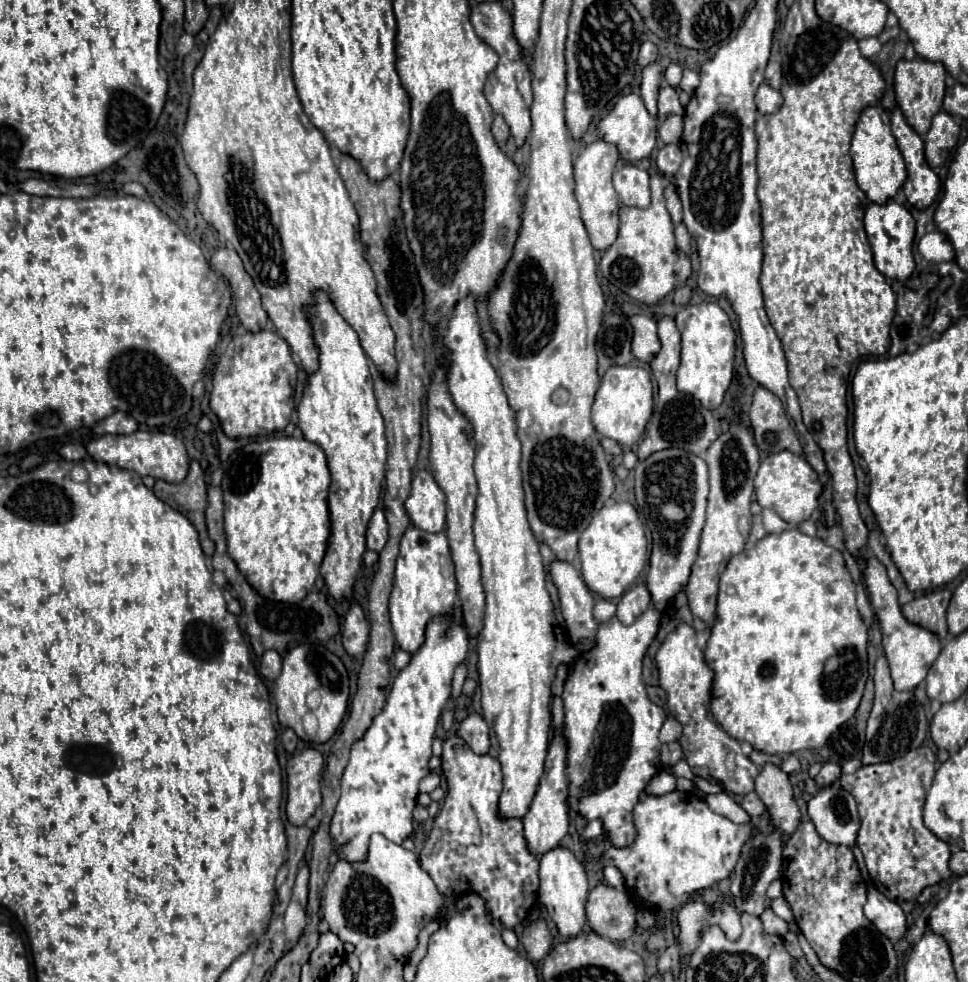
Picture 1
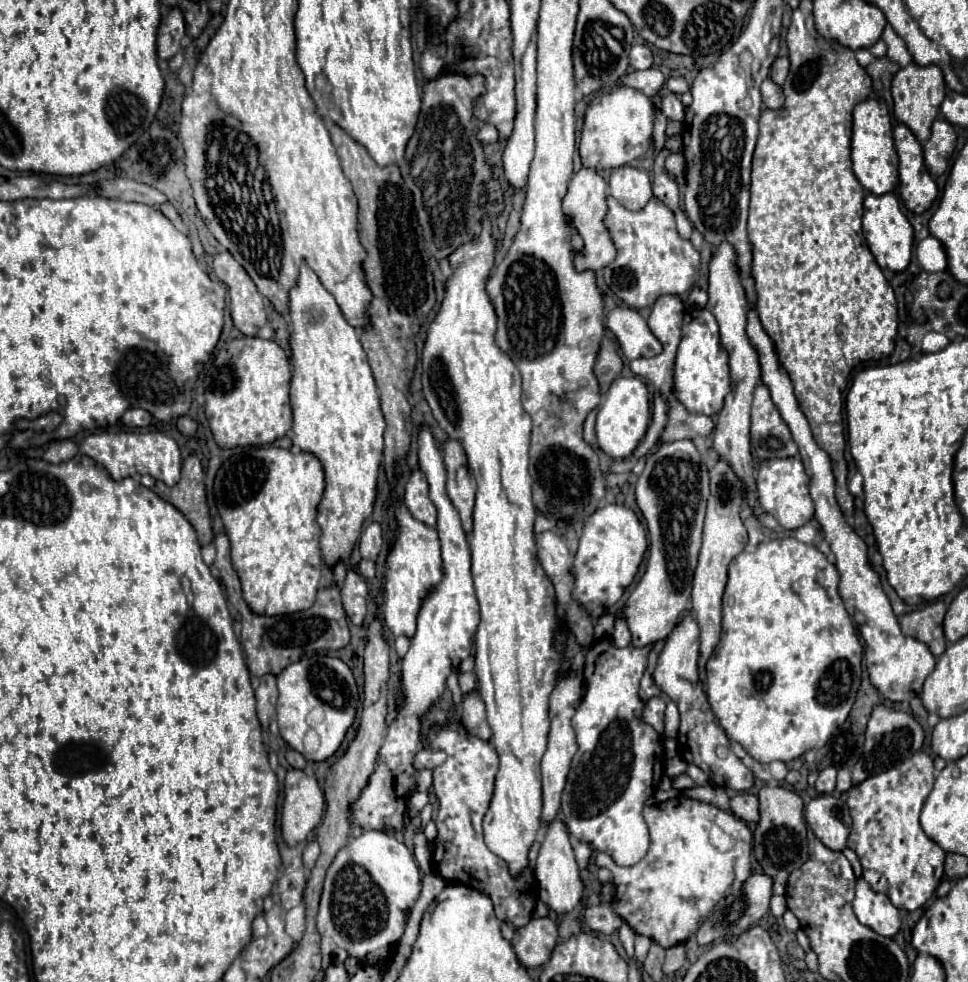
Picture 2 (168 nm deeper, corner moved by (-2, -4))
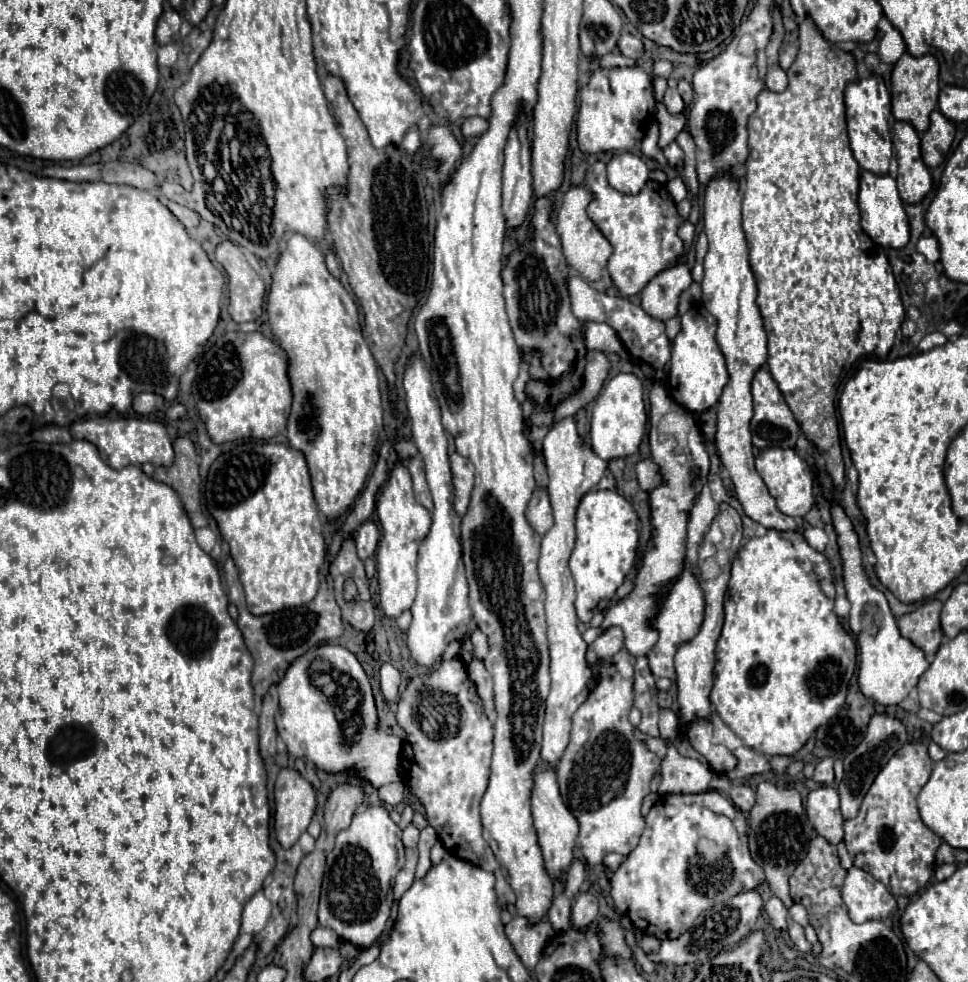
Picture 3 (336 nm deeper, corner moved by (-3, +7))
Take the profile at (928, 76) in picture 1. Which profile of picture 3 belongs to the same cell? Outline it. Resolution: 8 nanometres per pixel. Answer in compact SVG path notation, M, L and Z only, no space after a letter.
M904 53L892 69L892 113L900 121L908 121L916 131L924 133L930 125L930 113L938 103L940 93L940 67L934 55L914 57Z

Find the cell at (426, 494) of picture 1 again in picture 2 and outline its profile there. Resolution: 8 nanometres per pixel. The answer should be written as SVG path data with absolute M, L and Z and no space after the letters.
M413 470L407 486L405 486L405 498L403 504L409 508L409 512L425 522L427 526L435 526L437 522L437 510L433 502L429 500L429 486L421 470Z

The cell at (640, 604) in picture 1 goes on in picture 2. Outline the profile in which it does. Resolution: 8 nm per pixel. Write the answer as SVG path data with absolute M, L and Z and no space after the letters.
M617 620L615 622L615 632L611 636L611 642L617 648L625 648L625 646L631 644L631 634L629 634L629 628L627 628L625 620Z

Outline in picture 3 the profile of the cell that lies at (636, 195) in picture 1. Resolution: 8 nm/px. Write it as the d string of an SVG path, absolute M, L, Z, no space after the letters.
M618 153L608 163L610 185L626 195L640 193L648 181L648 173L646 161L636 153Z

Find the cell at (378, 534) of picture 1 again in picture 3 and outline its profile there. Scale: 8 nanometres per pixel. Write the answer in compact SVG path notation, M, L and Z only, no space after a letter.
M368 519L366 523L360 525L360 529L356 531L356 549L358 549L358 557L360 559L368 559L374 557L376 547L380 541L380 531L376 527L376 523L372 519Z

